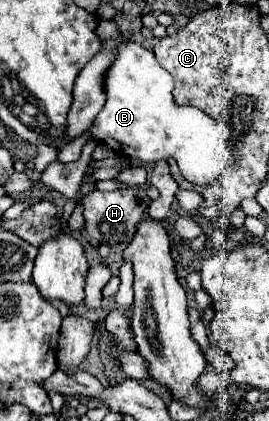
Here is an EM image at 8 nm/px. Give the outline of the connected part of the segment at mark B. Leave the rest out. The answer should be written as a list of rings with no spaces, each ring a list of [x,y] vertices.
[[[126,43],[122,51],[118,53],[118,59],[112,63],[112,67],[106,73],[106,105],[94,119],[92,127],[92,137],[106,143],[108,147],[114,149],[114,153],[122,153],[130,159],[138,159],[144,163],[158,163],[166,161],[168,157],[174,157],[178,161],[178,167],[182,169],[182,175],[196,185],[210,183],[216,179],[224,169],[230,159],[230,149],[228,149],[228,131],[226,123],[218,123],[210,119],[204,111],[196,107],[180,107],[174,103],[174,79],[172,75],[160,67],[156,61],[154,53],[144,49],[138,43]]]

